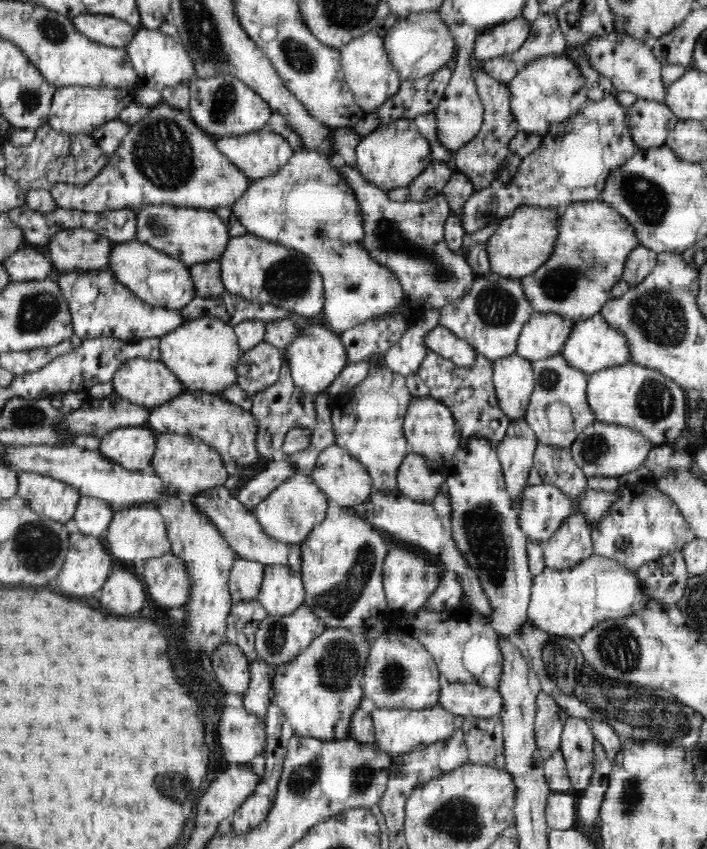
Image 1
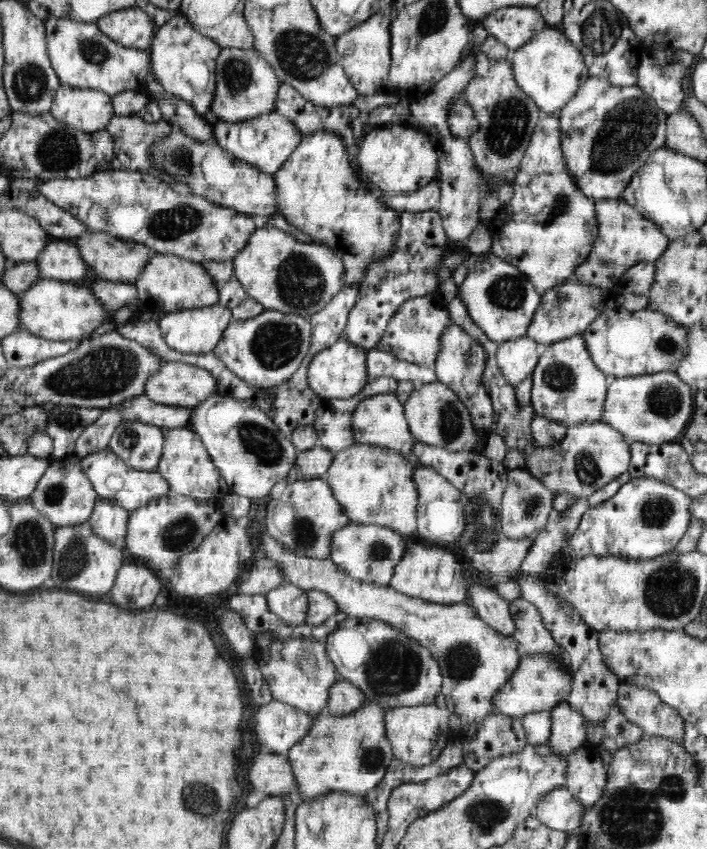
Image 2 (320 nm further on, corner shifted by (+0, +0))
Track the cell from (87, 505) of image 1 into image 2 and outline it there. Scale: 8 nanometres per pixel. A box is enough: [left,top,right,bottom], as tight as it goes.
[88,497,130,543]

